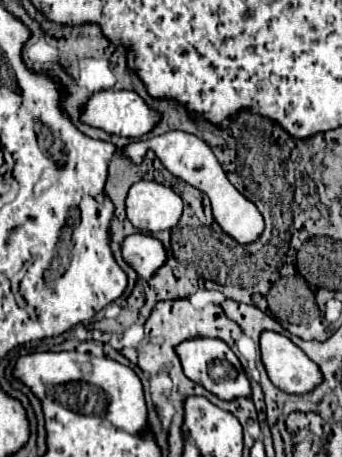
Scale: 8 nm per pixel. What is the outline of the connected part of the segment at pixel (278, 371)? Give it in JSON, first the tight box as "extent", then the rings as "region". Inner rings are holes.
{"extent":[261,331,321,393],"region":[[[261,331],[261,359],[273,385],[287,393],[307,393],[321,383],[319,367],[281,333]]]}

